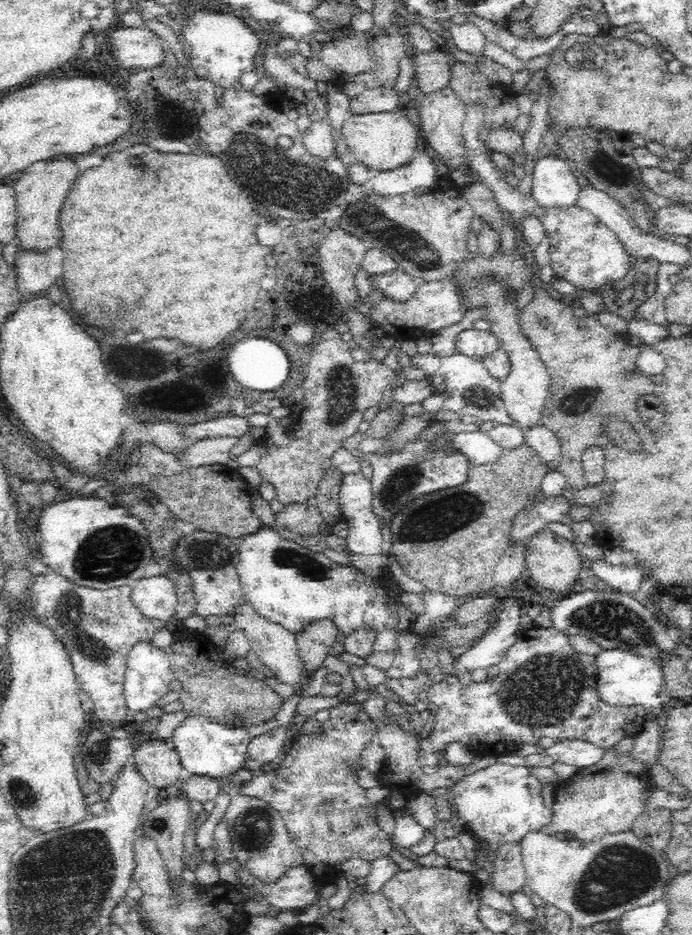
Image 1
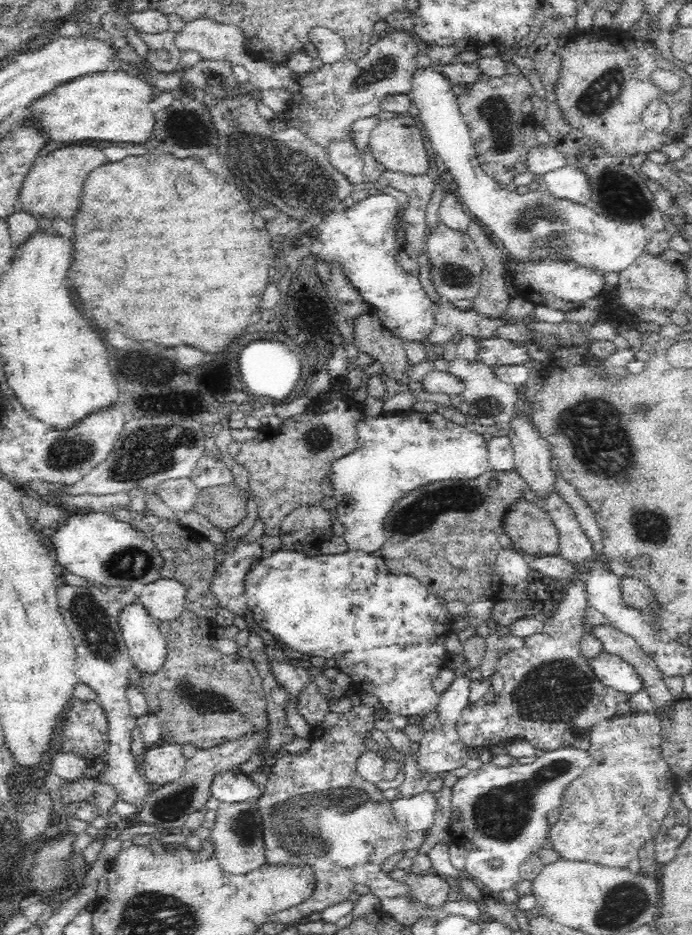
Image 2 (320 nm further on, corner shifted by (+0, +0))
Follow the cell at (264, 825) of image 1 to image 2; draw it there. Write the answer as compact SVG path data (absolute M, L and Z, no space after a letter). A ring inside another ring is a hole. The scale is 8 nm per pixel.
M250 797L239 803L220 803L216 811L215 824L211 828L207 846L214 850L220 866L229 873L240 875L252 872L266 864L263 822L257 798Z

